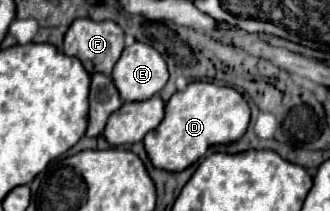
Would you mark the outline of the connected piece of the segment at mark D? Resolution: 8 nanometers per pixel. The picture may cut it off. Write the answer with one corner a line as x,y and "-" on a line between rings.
192,82
186,90
176,92
166,104
166,116
160,126
144,138
146,152
156,168
182,172
196,160
206,156
210,146
232,144
240,140
250,122
248,102
230,86
212,82

